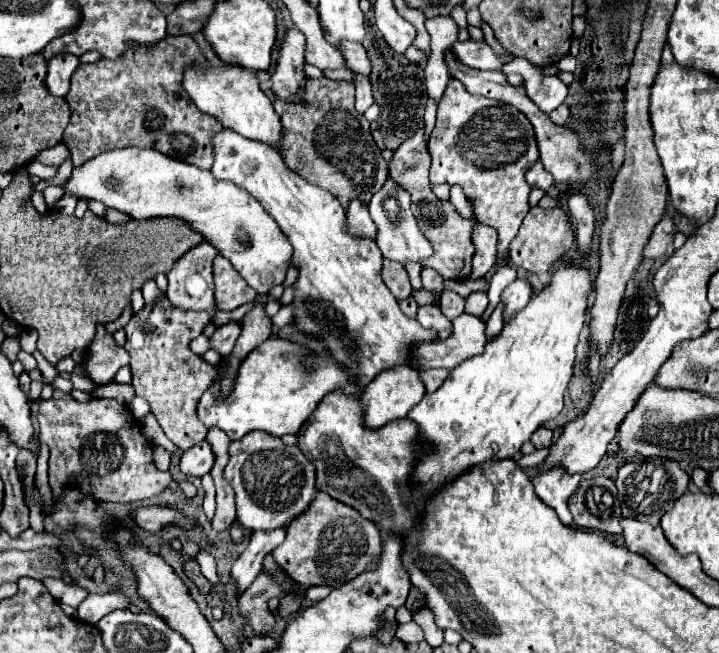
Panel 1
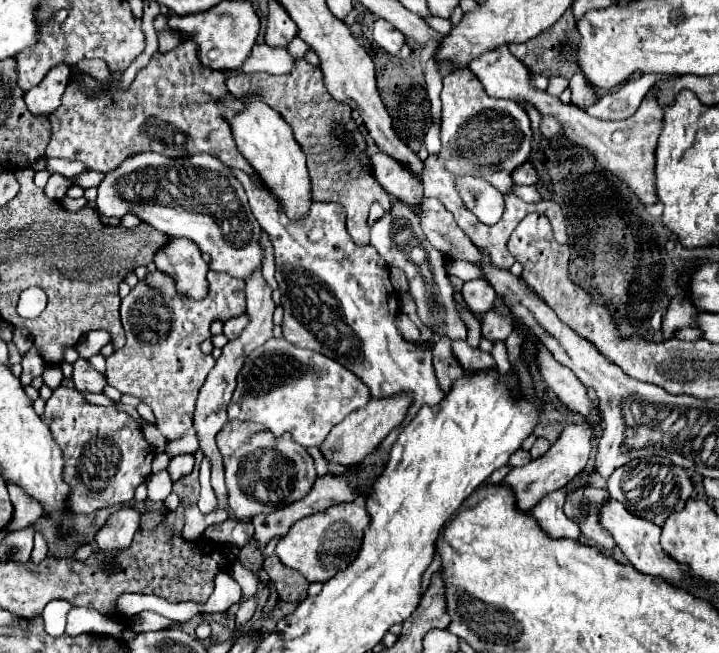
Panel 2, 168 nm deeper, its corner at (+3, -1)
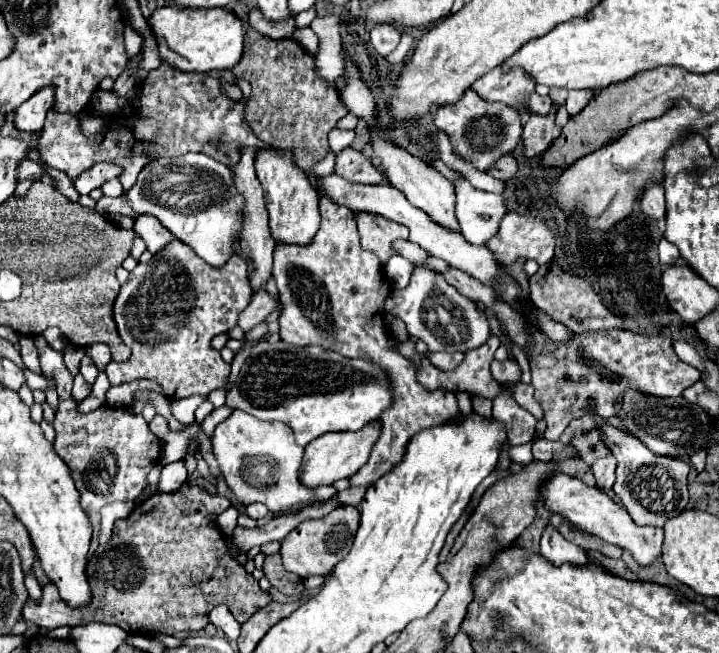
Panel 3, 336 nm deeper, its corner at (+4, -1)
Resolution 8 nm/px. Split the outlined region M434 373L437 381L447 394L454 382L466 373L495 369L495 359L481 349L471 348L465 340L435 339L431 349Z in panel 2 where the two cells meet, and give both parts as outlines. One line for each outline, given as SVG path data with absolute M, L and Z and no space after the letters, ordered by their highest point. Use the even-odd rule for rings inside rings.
M435 339L431 355L437 381L447 394L452 389L454 382L466 375L465 369L454 356L450 340Z
M465 340L452 342L452 350L456 359L459 360L466 373L474 373L495 369L495 359L489 353L481 349L471 348Z

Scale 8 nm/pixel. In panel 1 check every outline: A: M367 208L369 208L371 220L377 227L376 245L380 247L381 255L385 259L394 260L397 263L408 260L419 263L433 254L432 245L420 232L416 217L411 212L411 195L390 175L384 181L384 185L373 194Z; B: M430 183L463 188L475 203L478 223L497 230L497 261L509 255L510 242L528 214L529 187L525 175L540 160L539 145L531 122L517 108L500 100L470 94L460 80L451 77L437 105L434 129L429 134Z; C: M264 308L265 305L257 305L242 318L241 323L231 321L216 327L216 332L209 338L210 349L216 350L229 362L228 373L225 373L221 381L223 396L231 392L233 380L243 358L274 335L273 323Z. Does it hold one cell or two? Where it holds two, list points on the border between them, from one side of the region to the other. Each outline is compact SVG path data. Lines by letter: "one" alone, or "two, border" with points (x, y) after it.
A: one
B: one
C: two, border (241, 323), (240, 333), (234, 342), (233, 348), (224, 356)

